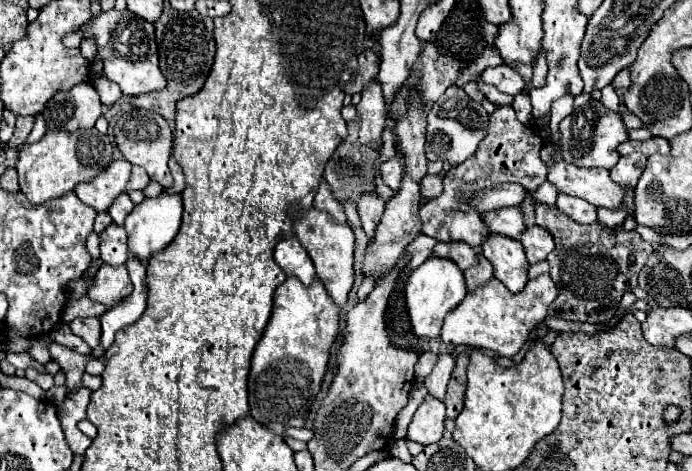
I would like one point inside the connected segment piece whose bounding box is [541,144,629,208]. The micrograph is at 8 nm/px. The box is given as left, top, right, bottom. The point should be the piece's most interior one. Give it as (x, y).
(595, 186)

